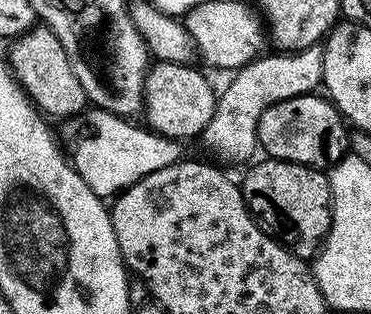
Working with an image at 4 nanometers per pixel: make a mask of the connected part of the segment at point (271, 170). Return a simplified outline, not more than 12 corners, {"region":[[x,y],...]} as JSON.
{"region":[[252,162],[247,210],[314,260],[331,228],[328,172]]}

